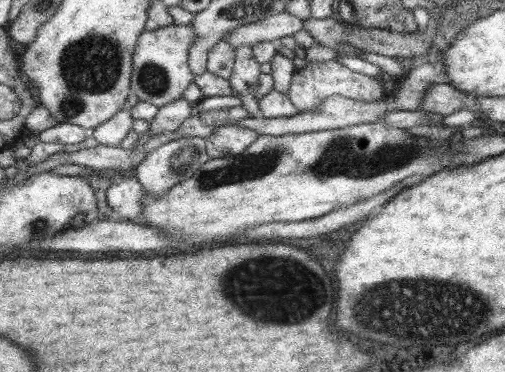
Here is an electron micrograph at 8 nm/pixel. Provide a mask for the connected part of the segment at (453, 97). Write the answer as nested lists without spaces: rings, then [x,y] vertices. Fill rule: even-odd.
[[[449,83],[430,84],[424,90],[419,108],[428,113],[450,115],[461,108],[475,111],[476,118],[484,118],[475,98],[468,93],[454,89]]]

